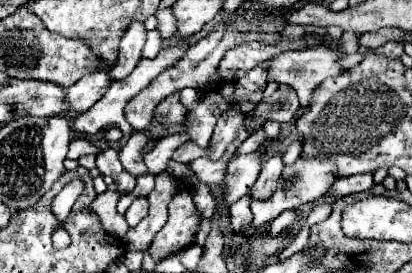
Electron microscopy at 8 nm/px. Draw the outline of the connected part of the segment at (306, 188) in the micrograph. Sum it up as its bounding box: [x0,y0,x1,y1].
[250,158,336,226]

